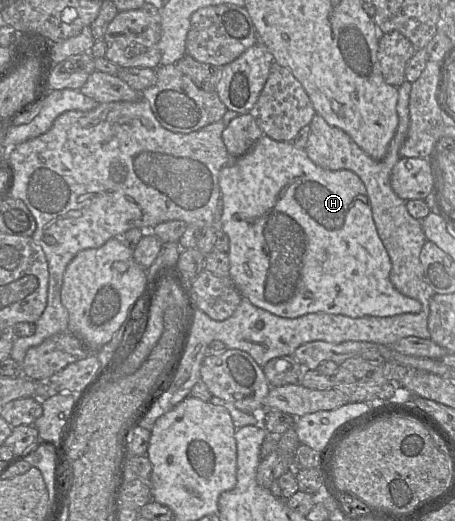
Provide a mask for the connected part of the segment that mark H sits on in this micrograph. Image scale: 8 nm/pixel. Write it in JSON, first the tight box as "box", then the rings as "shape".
{"box":[220,135,421,318],"shape":[[[267,135],[260,137],[243,156],[225,166],[220,175],[221,229],[229,237],[229,277],[241,293],[254,306],[276,316],[297,318],[309,313],[324,312],[351,318],[364,316],[387,317],[403,313],[420,312],[421,303],[401,294],[390,281],[391,260],[384,247],[372,215],[367,190],[360,177],[351,170],[326,170],[316,165],[304,149],[296,148],[292,142],[277,141]]]}

